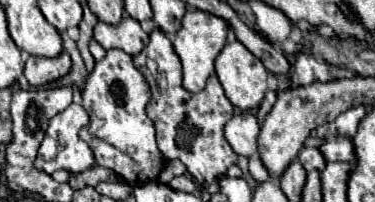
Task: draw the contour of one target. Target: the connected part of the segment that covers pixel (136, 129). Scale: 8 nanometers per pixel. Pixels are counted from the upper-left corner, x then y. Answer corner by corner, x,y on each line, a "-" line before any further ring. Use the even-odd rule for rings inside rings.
107,50
107,56
95,64
83,88
83,108
91,120
81,130
81,138
93,150
97,166
117,172
129,186
157,180
165,168
165,158
155,142
153,122
145,114
149,98
147,80
133,66
133,58
121,50

